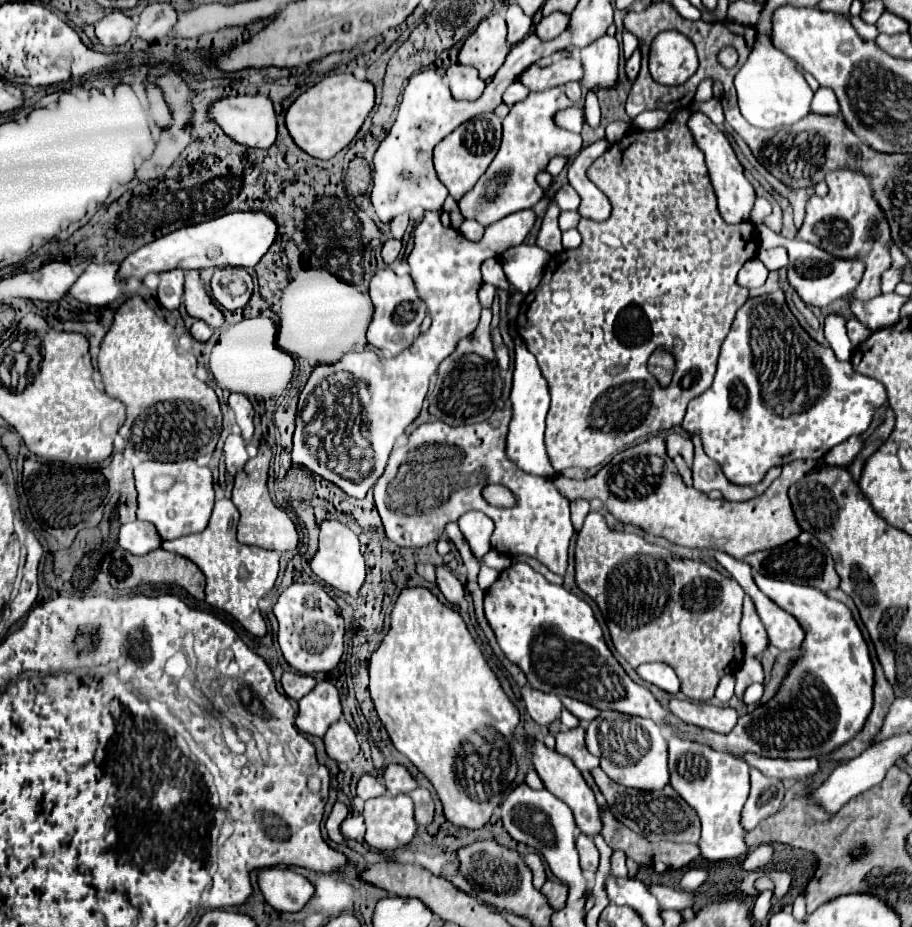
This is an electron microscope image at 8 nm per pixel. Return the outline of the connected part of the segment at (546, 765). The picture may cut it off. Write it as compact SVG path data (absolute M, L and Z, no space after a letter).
M535 742L531 746L531 752L533 752L533 766L539 774L539 778L543 780L545 788L553 794L553 796L559 796L559 800L563 800L571 810L573 810L573 816L575 816L575 822L577 822L577 828L587 834L587 836L597 836L601 834L601 828L603 828L603 822L601 822L601 816L599 816L599 804L595 800L595 794L593 790L589 788L589 784L585 782L585 778L581 776L581 772L575 768L575 764L571 760L567 760L565 756L557 754L555 750L549 750L545 748L543 742Z

